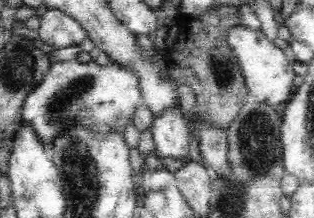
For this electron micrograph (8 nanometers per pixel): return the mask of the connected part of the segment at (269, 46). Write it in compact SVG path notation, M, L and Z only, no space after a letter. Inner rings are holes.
M242 24L229 27L223 36L236 61L240 64L249 98L276 109L285 105L294 93L293 79L296 75L284 51L268 40L261 29L251 30Z

